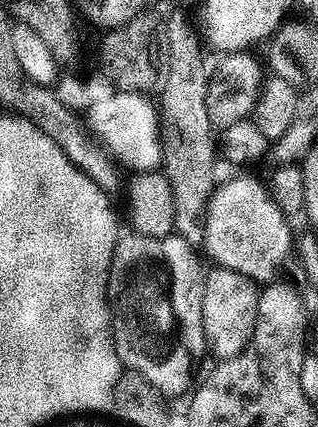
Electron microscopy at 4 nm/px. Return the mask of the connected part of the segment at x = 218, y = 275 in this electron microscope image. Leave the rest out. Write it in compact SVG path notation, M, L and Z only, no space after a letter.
M222 266L213 268L213 271L204 275L203 288L203 332L205 344L210 355L220 360L230 358L245 350L255 332L257 319L258 283L252 278L243 276L234 270Z

